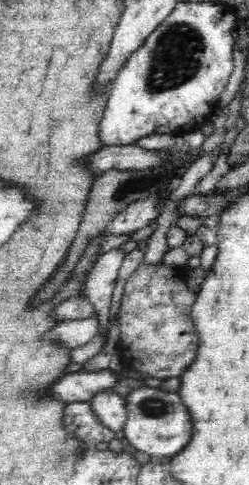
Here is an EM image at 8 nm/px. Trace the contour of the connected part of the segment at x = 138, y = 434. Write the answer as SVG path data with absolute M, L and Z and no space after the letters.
M146 385L137 387L125 397L127 417L122 427L128 443L136 451L147 453L152 459L172 457L181 451L191 437L191 417L181 403L178 393L152 388Z

